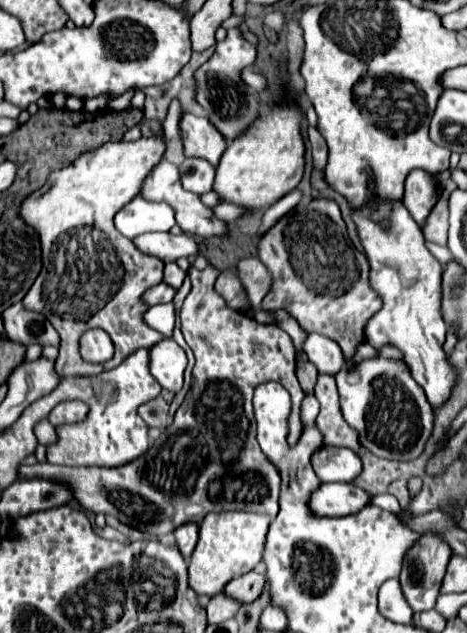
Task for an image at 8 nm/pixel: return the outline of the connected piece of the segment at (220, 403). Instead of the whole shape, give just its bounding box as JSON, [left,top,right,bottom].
[18,265,302,535]

